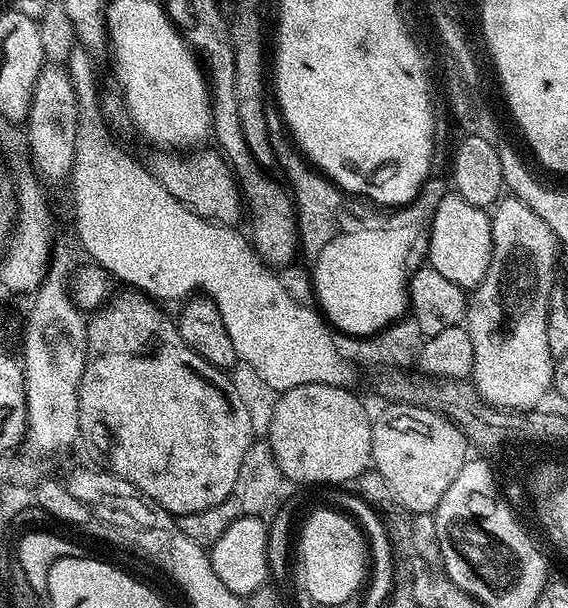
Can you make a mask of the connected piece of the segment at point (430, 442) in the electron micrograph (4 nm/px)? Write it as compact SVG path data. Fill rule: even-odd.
M390 403L378 416L372 417L371 428L371 464L376 472L386 479L387 486L393 491L394 498L409 512L432 514L437 511L443 494L447 494L447 486L455 482L459 470L463 470L471 447L457 425L445 416L421 409L419 406Z

